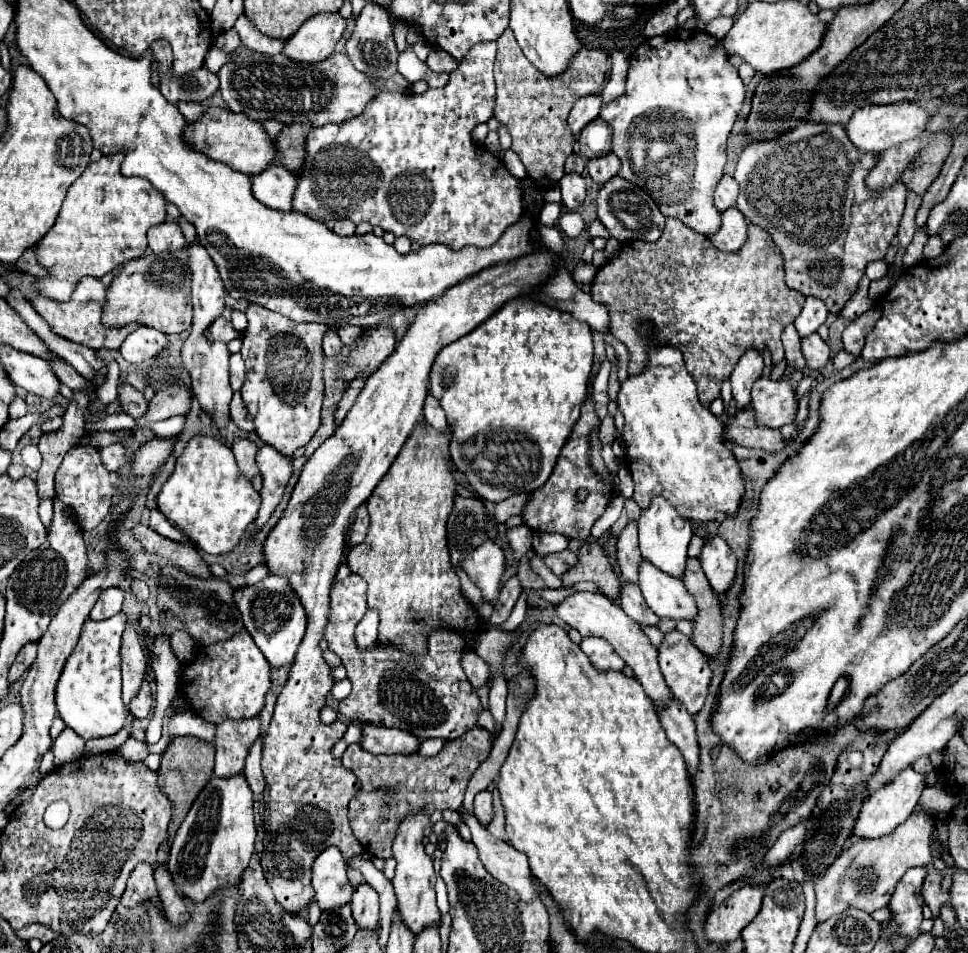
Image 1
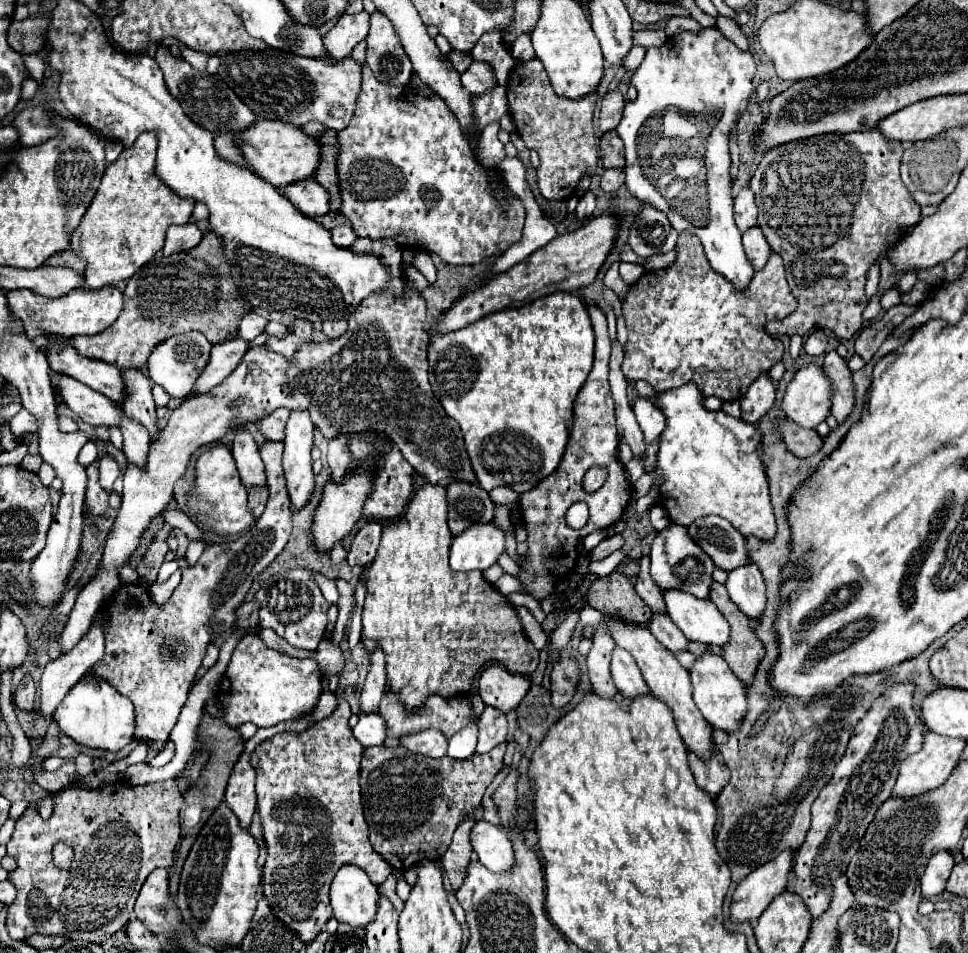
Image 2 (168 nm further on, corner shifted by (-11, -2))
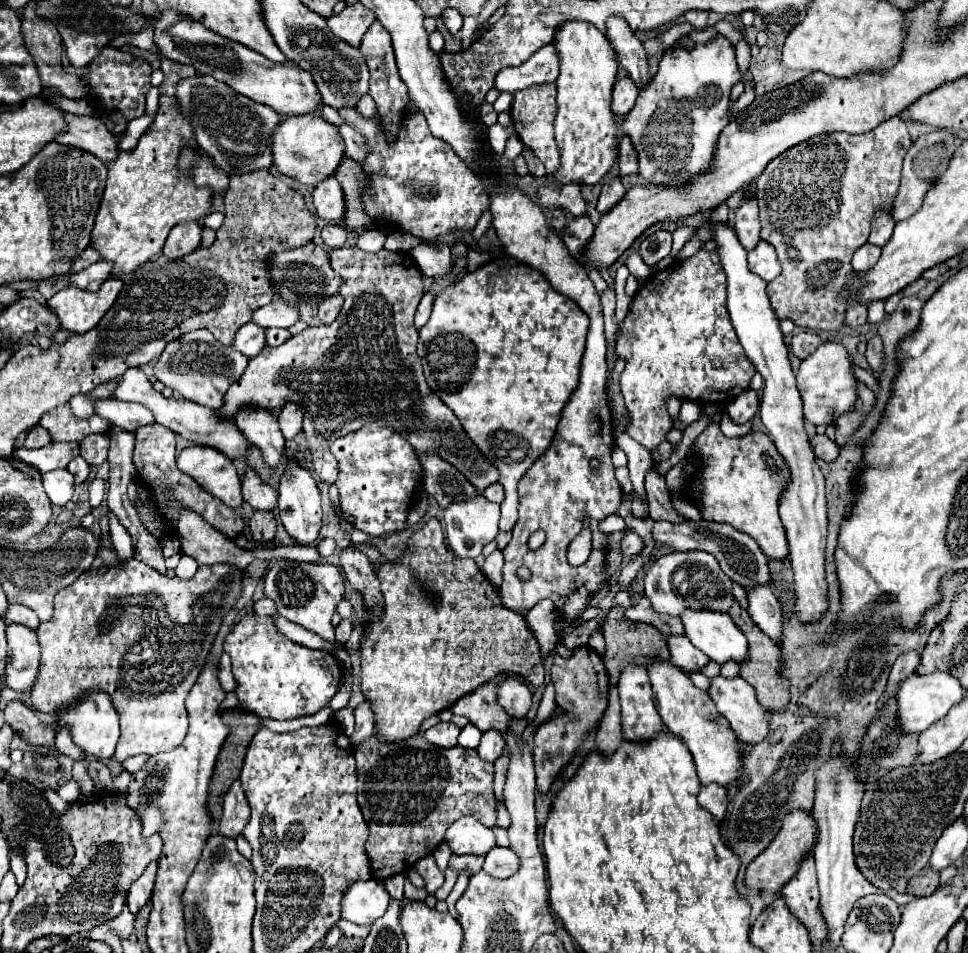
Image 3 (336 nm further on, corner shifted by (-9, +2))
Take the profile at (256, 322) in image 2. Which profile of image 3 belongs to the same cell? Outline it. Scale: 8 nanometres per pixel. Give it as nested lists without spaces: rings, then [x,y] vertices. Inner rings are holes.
[[[274,299],[266,307],[260,307],[252,313],[252,323],[262,327],[290,327],[298,321],[298,309],[286,305],[284,301]]]

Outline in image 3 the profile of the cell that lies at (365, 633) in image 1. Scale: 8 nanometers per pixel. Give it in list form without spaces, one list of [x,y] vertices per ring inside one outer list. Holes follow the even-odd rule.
[[[364,699],[354,709],[354,715],[356,715],[356,731],[350,737],[352,745],[358,743],[358,741],[364,741],[366,737],[376,733],[376,717],[374,717],[374,711],[372,711],[372,703],[368,699]]]

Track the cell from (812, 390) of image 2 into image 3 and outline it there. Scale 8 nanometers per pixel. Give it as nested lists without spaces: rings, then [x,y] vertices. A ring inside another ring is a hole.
[[[822,343],[810,357],[802,359],[796,381],[804,405],[804,419],[812,425],[832,425],[856,401],[856,379],[850,373],[852,359],[838,343]]]

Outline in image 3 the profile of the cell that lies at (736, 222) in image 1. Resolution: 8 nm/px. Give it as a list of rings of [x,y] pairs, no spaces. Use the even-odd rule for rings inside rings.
[[[760,241],[752,251],[748,251],[748,265],[750,265],[750,271],[760,275],[764,281],[772,281],[780,275],[776,251],[766,241]]]

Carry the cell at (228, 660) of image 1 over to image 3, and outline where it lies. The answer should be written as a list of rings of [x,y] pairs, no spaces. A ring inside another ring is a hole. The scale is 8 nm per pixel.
[[[256,613],[244,615],[234,625],[224,639],[224,651],[232,659],[232,673],[238,681],[234,693],[240,701],[240,709],[260,719],[296,719],[320,711],[330,703],[344,675],[342,665],[332,653],[288,641],[274,629],[270,617],[258,617]]]

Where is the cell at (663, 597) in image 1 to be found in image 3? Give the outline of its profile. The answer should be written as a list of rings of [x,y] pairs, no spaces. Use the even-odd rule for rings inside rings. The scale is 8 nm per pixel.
[[[686,609],[680,619],[684,623],[686,637],[710,659],[724,663],[726,659],[744,661],[742,657],[748,657],[746,637],[734,625],[728,613]]]

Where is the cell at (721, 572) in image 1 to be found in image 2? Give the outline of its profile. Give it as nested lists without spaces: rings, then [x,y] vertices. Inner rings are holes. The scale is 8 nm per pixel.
[[[754,563],[744,565],[728,573],[726,589],[730,599],[746,613],[746,617],[758,621],[766,609],[766,585],[760,569]]]

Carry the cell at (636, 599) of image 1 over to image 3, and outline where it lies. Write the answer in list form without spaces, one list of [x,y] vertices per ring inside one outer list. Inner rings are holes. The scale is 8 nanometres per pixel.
[[[684,635],[666,637],[666,643],[670,651],[670,661],[674,665],[680,665],[686,673],[700,671],[708,663],[708,657],[700,649],[694,649],[694,645]]]

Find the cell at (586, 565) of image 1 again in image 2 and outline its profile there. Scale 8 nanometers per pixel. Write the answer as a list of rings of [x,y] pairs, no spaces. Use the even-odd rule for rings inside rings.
[[[622,573],[600,577],[588,591],[588,603],[602,615],[620,617],[628,623],[648,625],[652,611],[634,591],[634,585]]]

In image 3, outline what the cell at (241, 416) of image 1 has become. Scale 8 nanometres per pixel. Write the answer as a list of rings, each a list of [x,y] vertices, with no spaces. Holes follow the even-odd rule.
[[[286,403],[278,413],[278,425],[286,439],[294,439],[302,429],[302,409],[296,403]]]

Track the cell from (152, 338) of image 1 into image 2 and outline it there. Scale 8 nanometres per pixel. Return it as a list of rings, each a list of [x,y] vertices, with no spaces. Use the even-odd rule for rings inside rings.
[[[198,331],[182,333],[176,337],[170,337],[168,341],[160,343],[150,359],[148,359],[148,373],[150,379],[164,387],[164,391],[174,399],[186,399],[192,395],[192,385],[196,385],[196,377],[204,371],[204,365],[208,365],[208,353],[212,351],[212,343]]]

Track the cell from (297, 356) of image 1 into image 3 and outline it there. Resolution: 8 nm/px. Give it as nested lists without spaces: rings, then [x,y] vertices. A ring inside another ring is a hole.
[[[288,457],[284,475],[280,479],[278,487],[280,499],[278,499],[278,519],[286,527],[292,539],[296,539],[300,545],[310,545],[316,541],[320,525],[322,525],[322,507],[320,507],[320,491],[316,485],[316,479],[310,471],[302,469],[296,457]]]

